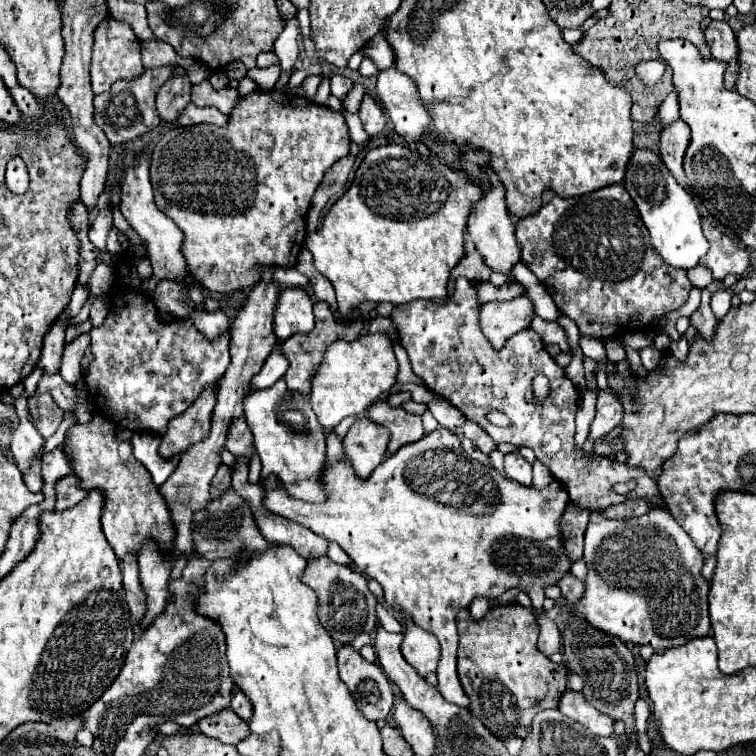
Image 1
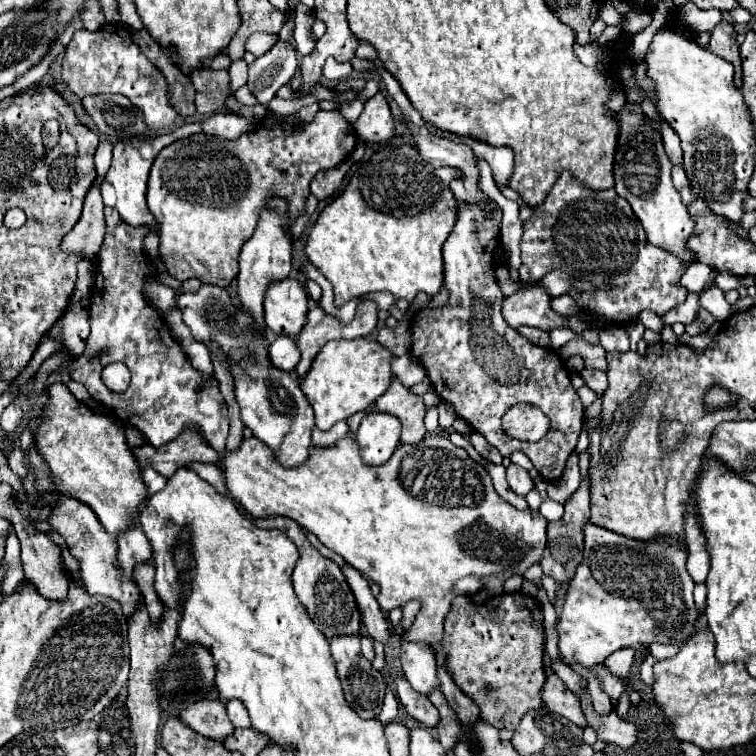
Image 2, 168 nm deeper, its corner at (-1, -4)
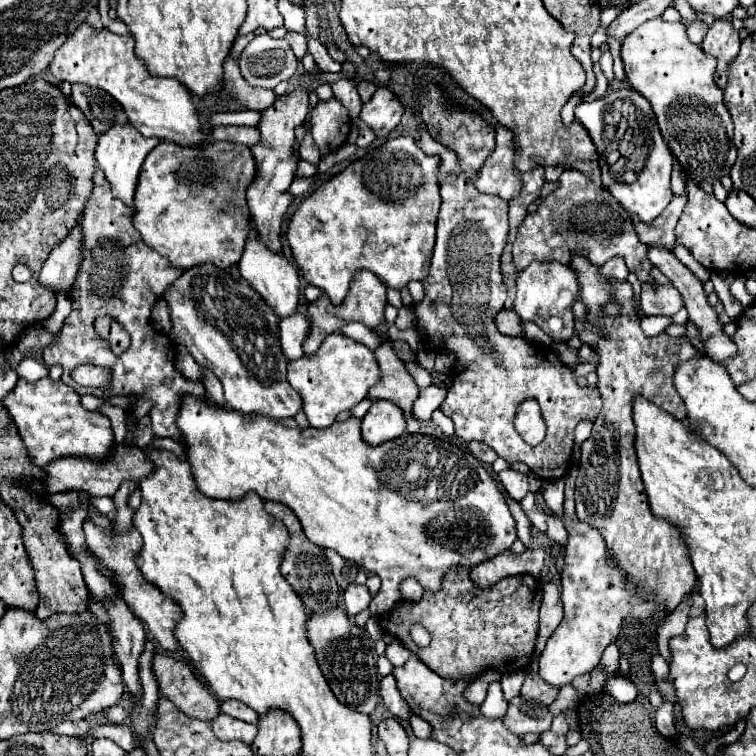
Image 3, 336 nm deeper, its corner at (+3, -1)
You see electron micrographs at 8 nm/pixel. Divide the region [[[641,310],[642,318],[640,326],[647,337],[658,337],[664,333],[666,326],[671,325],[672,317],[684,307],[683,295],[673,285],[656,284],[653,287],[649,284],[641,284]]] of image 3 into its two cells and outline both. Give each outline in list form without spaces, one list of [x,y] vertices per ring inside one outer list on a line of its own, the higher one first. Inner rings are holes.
[[[641,284],[641,289],[640,312],[642,315],[673,317],[676,312],[684,307],[683,295],[673,285],[656,284],[656,287],[653,287],[649,284]]]
[[[642,315],[640,326],[647,337],[658,337],[671,323],[672,317]]]

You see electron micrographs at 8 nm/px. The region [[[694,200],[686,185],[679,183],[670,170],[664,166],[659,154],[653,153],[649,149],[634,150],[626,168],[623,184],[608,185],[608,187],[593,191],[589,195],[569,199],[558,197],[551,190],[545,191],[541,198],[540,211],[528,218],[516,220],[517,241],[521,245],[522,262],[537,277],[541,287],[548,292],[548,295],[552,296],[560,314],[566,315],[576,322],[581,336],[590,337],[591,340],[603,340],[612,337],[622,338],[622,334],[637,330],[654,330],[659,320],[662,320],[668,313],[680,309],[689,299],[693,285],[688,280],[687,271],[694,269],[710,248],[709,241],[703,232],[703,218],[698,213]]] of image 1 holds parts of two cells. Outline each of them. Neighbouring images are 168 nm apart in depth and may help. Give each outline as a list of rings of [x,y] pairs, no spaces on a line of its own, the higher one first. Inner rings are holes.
[[[649,149],[634,150],[626,168],[623,187],[633,197],[642,222],[646,225],[655,252],[667,265],[688,271],[699,264],[710,244],[703,232],[703,218],[698,213],[694,198],[686,185],[679,183],[664,166],[659,154]]]
[[[623,184],[608,185],[589,195],[569,199],[547,190],[536,215],[516,220],[516,233],[522,262],[552,296],[560,314],[574,320],[581,336],[591,340],[622,338],[622,334],[629,332],[654,330],[659,320],[686,303],[693,289],[686,271],[667,265],[655,252],[637,205]]]

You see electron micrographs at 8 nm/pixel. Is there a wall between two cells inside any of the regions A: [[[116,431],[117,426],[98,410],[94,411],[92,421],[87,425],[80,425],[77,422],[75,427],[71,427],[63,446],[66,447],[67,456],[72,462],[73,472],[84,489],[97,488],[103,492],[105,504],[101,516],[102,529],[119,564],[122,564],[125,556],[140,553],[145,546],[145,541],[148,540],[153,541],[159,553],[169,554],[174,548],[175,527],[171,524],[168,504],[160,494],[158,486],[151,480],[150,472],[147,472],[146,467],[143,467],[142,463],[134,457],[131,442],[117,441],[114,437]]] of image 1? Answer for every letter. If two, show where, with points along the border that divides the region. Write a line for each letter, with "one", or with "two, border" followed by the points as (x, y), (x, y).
A: one

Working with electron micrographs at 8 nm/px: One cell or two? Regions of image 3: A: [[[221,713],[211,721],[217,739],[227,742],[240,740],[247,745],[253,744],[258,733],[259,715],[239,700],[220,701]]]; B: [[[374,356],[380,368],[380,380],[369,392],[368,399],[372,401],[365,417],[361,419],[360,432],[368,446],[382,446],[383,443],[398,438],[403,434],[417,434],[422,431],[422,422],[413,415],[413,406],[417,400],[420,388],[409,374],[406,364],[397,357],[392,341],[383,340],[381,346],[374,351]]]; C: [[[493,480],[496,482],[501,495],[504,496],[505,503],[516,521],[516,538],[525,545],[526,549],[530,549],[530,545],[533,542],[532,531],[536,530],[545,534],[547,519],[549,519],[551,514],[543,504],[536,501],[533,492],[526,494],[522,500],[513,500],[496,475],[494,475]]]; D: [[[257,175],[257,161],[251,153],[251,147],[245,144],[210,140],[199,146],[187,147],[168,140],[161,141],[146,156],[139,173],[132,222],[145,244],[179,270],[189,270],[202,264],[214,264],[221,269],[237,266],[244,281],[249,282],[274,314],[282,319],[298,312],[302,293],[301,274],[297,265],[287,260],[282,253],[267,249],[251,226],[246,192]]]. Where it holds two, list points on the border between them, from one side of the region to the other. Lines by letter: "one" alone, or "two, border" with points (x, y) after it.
A: two, border (221, 713), (227, 713), (237, 719), (257, 724)
B: two, border (372, 401), (375, 398), (392, 401), (404, 415), (406, 432)
C: two, border (518, 501), (526, 515), (533, 529)
D: two, border (251, 226), (243, 246), (237, 265)

